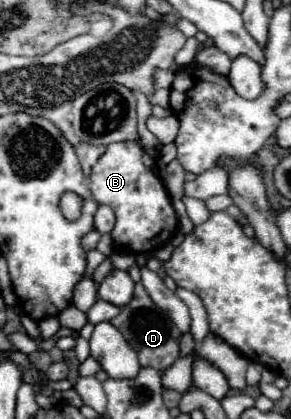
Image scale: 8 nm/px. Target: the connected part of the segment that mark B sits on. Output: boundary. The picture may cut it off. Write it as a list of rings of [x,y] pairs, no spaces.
[[[112,143],[108,145],[106,153],[98,159],[98,163],[92,167],[92,175],[90,175],[90,191],[94,199],[98,203],[112,207],[116,213],[116,225],[110,233],[114,247],[118,251],[128,251],[128,253],[152,253],[156,247],[166,245],[178,229],[178,217],[170,203],[168,191],[164,183],[158,179],[158,175],[152,169],[144,167],[142,155],[144,155],[144,149],[138,143]]]

